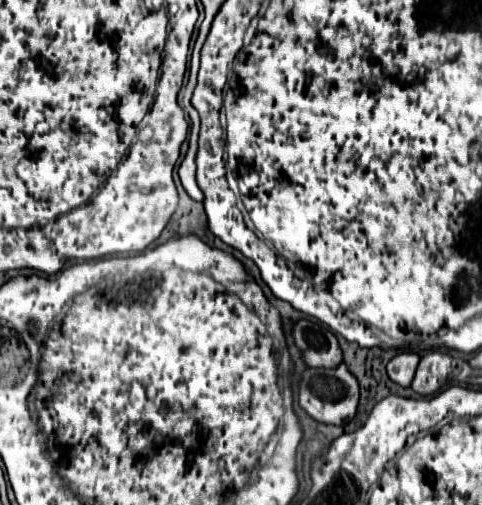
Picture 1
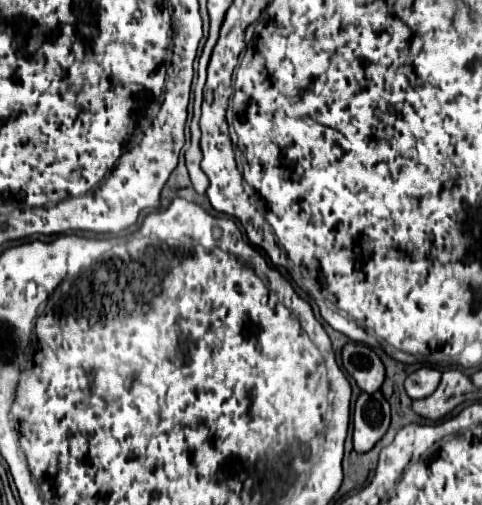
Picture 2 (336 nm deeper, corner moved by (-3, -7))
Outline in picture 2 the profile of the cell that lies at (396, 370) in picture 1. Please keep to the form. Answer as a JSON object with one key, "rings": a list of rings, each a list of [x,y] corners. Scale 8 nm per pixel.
{"rings":[[[422,367],[406,379],[406,393],[410,395],[410,399],[424,399],[436,391],[440,377],[442,377],[440,371]]]}

